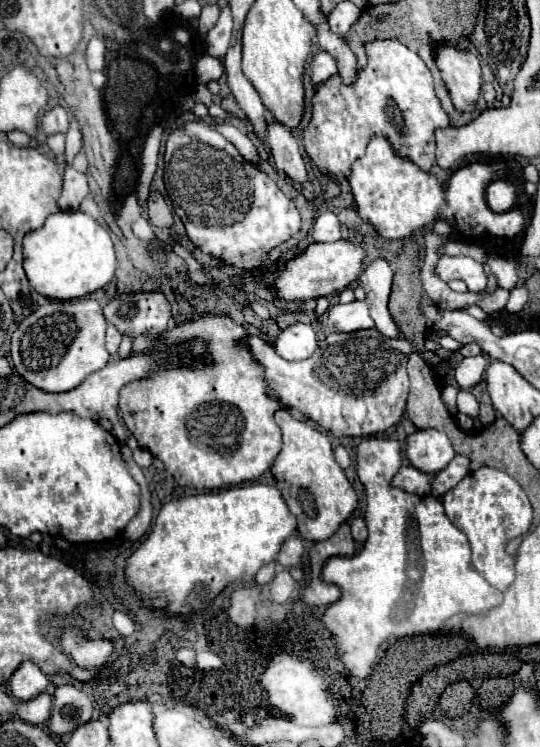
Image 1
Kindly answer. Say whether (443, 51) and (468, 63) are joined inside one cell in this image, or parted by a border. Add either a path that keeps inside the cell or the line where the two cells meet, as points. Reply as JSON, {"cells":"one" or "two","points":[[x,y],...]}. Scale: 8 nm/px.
{"cells":"one","points":[[456,59]]}

